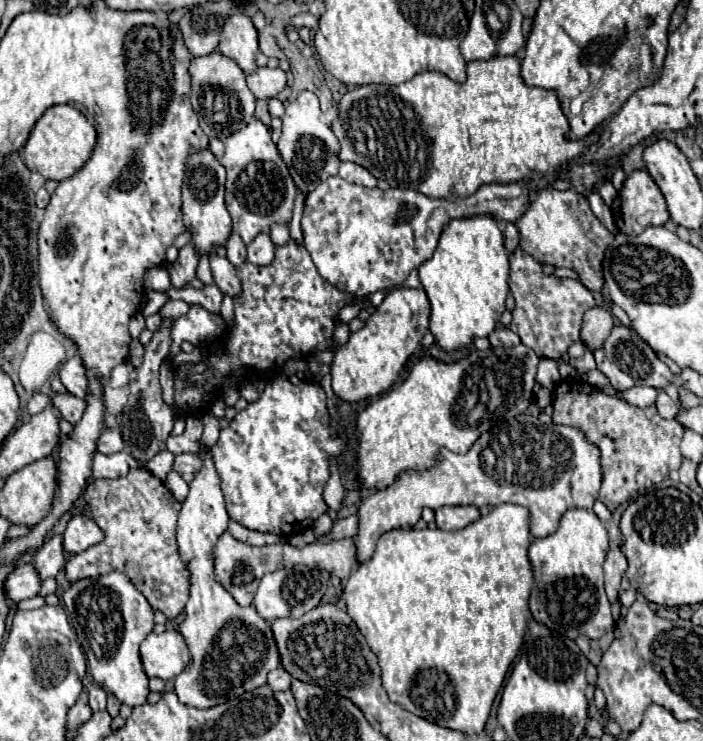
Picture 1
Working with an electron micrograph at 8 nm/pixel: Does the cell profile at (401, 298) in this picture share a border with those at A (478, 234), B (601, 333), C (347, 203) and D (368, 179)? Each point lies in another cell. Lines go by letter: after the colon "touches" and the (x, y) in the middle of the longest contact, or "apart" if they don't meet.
A: touches (430, 306)
B: apart
C: touches (394, 286)
D: apart

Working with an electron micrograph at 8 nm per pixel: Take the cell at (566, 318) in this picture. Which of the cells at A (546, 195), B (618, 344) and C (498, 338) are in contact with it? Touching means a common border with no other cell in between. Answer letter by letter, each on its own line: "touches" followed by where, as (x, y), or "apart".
A: touches (530, 254)
B: apart
C: touches (515, 332)

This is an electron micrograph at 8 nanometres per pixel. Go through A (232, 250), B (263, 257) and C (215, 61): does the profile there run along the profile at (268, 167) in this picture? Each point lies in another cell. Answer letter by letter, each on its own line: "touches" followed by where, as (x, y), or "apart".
A: touches (240, 237)
B: touches (258, 235)
C: touches (238, 130)

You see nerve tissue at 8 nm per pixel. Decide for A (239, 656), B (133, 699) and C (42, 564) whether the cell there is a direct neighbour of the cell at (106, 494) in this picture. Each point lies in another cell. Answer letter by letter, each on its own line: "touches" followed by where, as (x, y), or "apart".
A: touches (182, 558)
B: touches (129, 582)
C: touches (64, 564)

